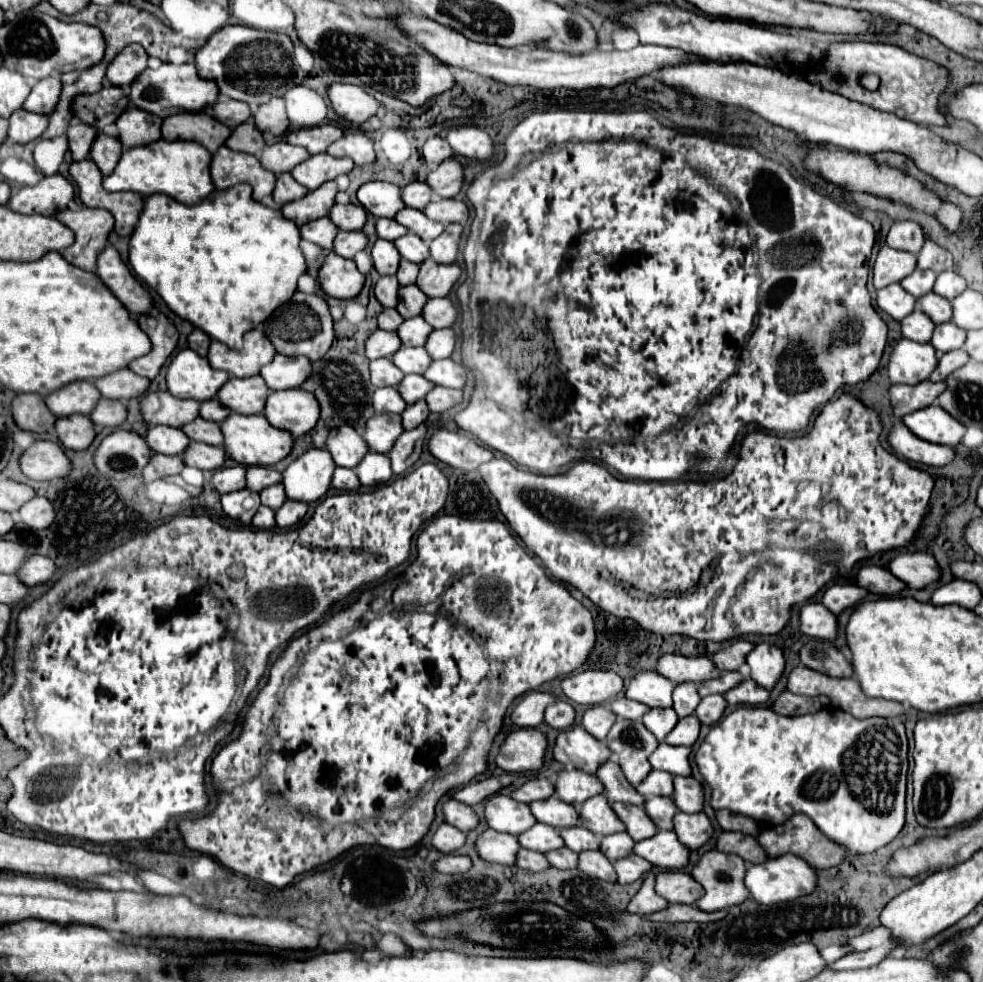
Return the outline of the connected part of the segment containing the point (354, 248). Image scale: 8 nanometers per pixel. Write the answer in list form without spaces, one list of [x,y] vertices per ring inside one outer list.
[[[339,230],[333,242],[333,252],[343,258],[353,258],[359,250],[363,250],[367,244],[367,236],[363,232],[345,232]]]

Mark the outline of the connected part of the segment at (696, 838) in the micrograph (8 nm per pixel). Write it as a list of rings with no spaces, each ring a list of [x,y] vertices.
[[[677,812],[673,818],[673,832],[679,836],[679,842],[689,850],[701,848],[713,834],[713,826],[703,812],[685,814]]]

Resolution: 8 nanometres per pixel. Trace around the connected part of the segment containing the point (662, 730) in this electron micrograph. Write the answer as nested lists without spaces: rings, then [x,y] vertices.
[[[651,708],[643,716],[643,724],[647,726],[647,730],[651,730],[655,734],[655,738],[659,742],[673,730],[677,720],[679,720],[679,716],[675,714],[673,708]]]

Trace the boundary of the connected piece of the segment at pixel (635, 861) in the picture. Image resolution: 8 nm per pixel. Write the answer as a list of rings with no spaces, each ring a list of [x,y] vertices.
[[[629,854],[627,858],[615,860],[613,868],[617,872],[617,882],[619,884],[631,884],[639,876],[643,876],[651,868],[651,864],[647,860],[643,860],[641,856],[637,856],[637,854]]]

